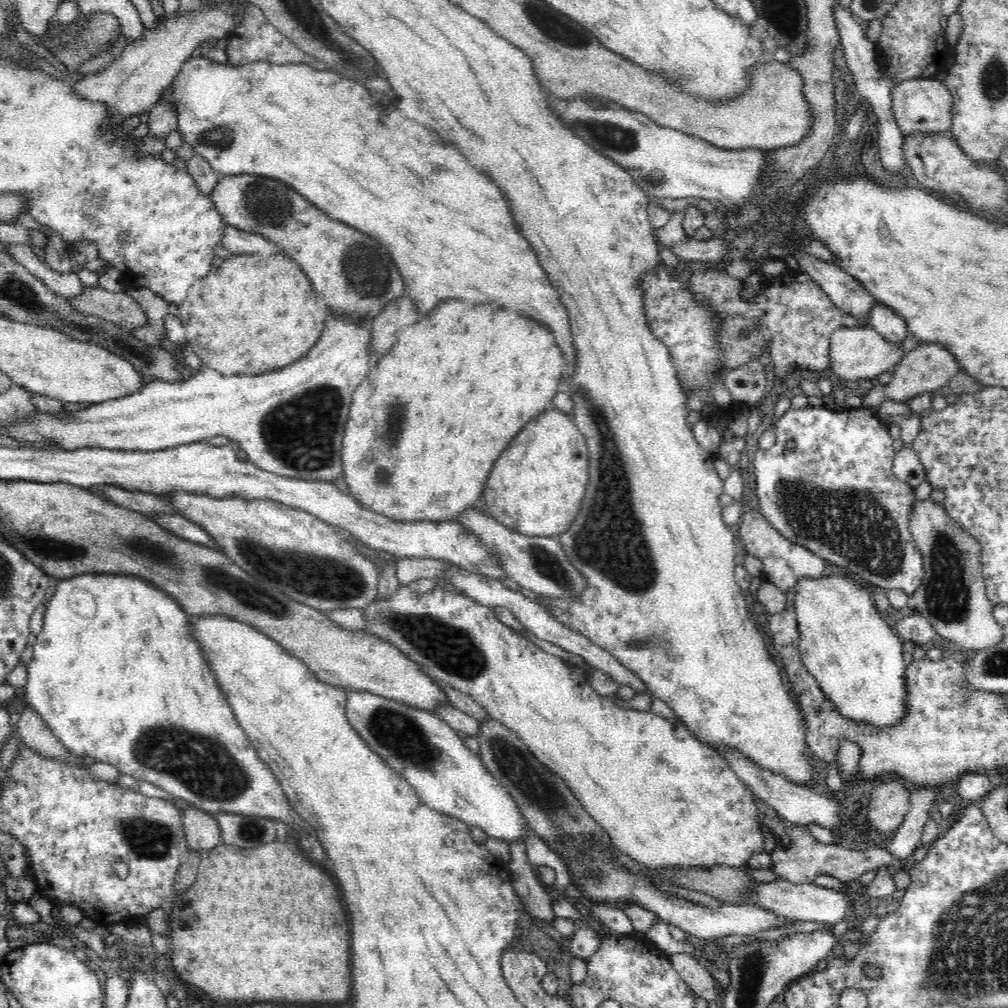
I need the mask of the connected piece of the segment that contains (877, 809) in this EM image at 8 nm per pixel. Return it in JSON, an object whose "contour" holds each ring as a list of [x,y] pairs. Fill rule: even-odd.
{"contour":[[[904,779],[878,784],[868,804],[867,824],[884,835],[896,832],[910,808],[910,793]]]}

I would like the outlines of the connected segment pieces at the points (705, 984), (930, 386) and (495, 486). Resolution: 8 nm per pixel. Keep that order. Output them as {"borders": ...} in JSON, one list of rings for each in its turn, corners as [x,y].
{"borders":[[[[687,952],[669,955],[672,968],[690,986],[697,998],[705,999],[708,1003],[712,1000],[720,1003],[721,992],[717,989],[714,978],[698,963],[695,955]]],[[[936,342],[919,343],[914,350],[907,352],[900,363],[893,370],[894,378],[884,390],[886,398],[892,398],[896,403],[906,403],[910,398],[923,393],[934,393],[939,388],[945,387],[950,380],[962,370],[954,357],[954,353]]],[[[556,408],[541,412],[530,420],[496,460],[483,496],[487,514],[500,524],[524,536],[546,538],[564,534],[576,514],[590,480],[586,438],[572,419]]]]}

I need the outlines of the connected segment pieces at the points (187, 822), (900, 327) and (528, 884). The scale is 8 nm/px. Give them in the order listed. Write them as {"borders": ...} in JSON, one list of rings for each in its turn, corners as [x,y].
{"borders":[[[[192,806],[182,813],[182,827],[186,833],[189,850],[206,851],[223,843],[215,815]]],[[[876,301],[873,304],[868,325],[886,337],[890,343],[902,345],[905,338],[909,335],[908,325],[902,315],[894,312],[894,309]]],[[[522,842],[510,844],[511,858],[506,864],[506,871],[511,876],[516,894],[525,904],[525,916],[527,918],[536,916],[553,924],[556,918],[552,904],[554,895],[546,893],[546,886],[538,880],[538,874],[528,863],[526,851],[526,846]]]]}

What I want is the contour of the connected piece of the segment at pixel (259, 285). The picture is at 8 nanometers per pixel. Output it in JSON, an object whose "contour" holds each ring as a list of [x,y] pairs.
{"contour":[[[236,254],[222,268],[210,270],[206,278],[196,280],[186,300],[178,306],[185,328],[186,342],[201,358],[203,367],[218,370],[224,376],[266,374],[280,370],[306,356],[320,336],[329,314],[328,308],[313,289],[310,279],[294,259],[284,254],[259,256]]]}

